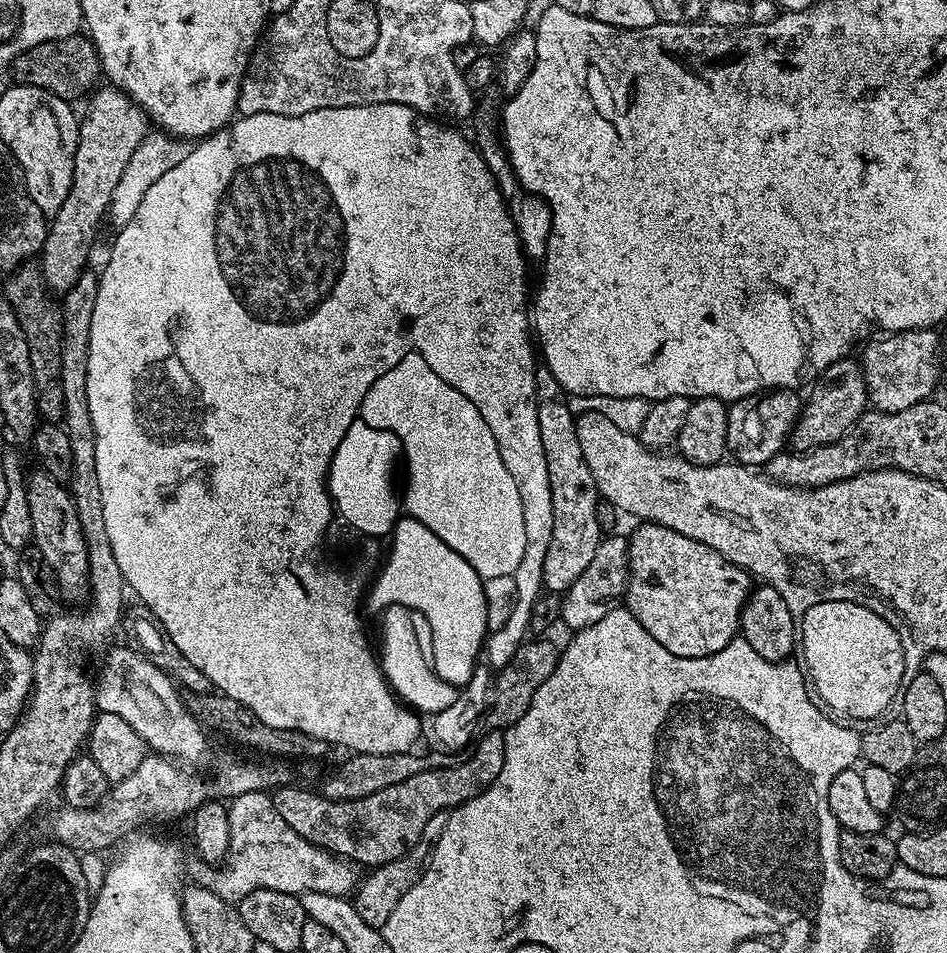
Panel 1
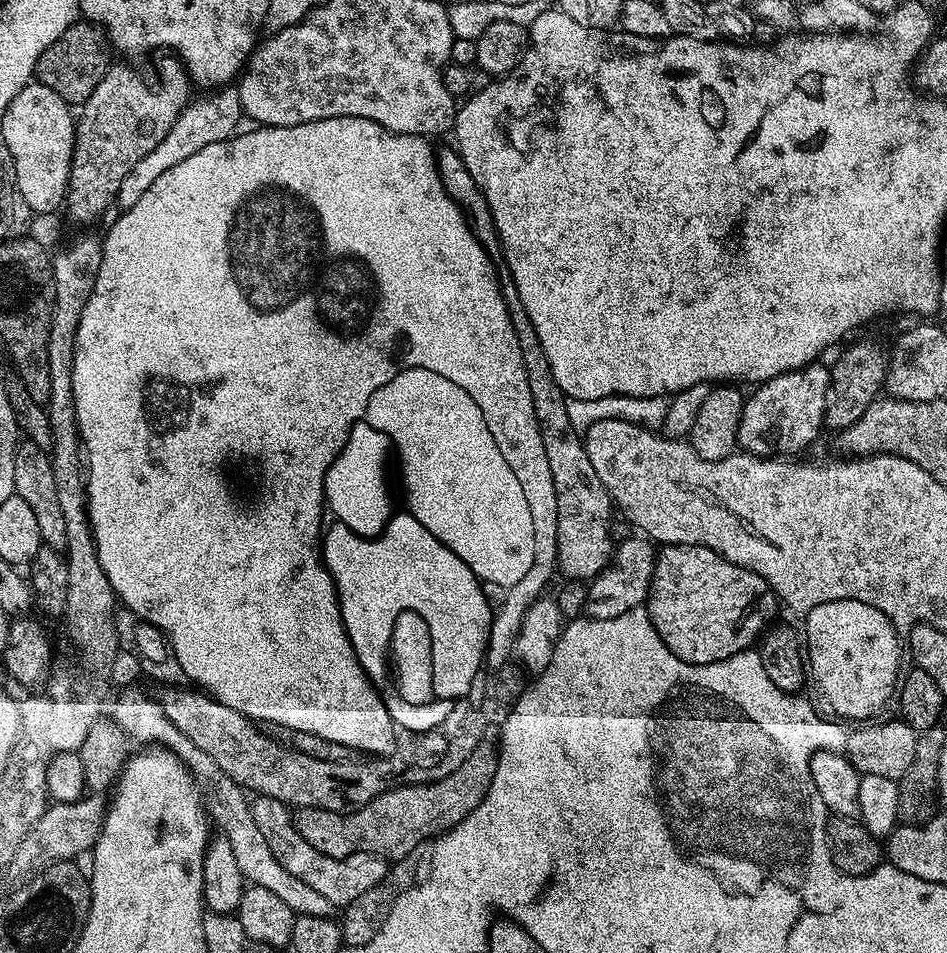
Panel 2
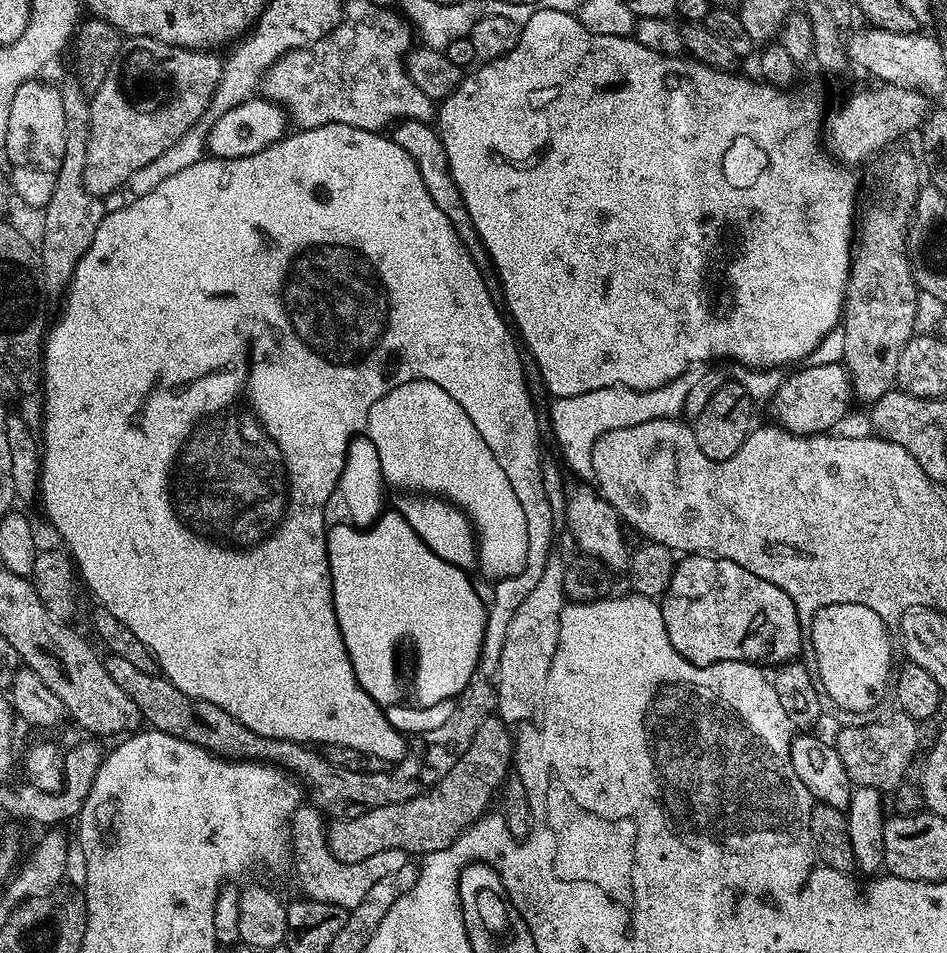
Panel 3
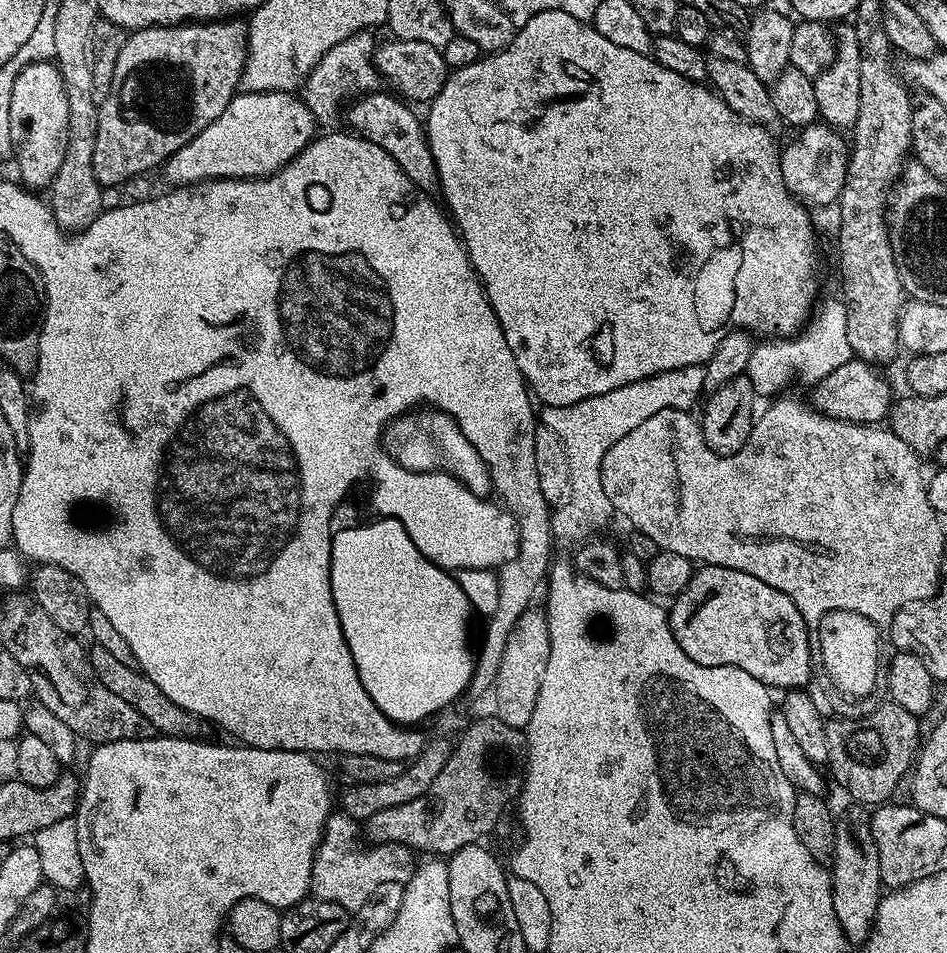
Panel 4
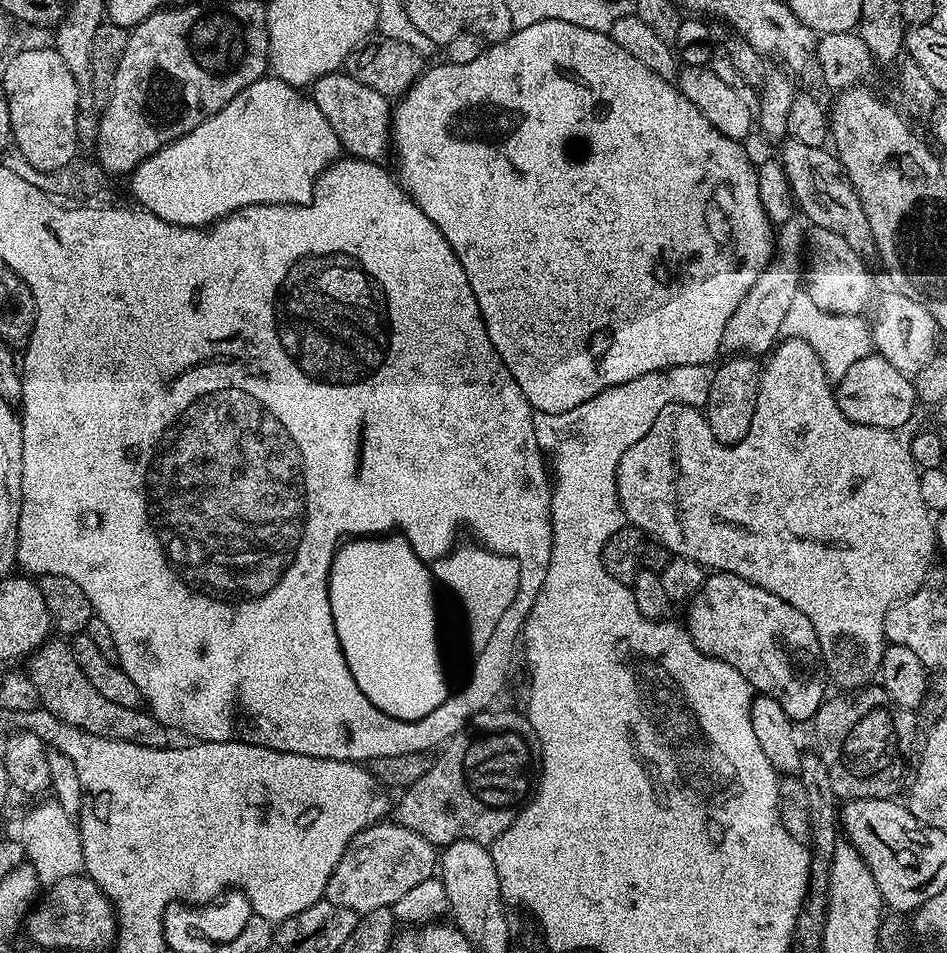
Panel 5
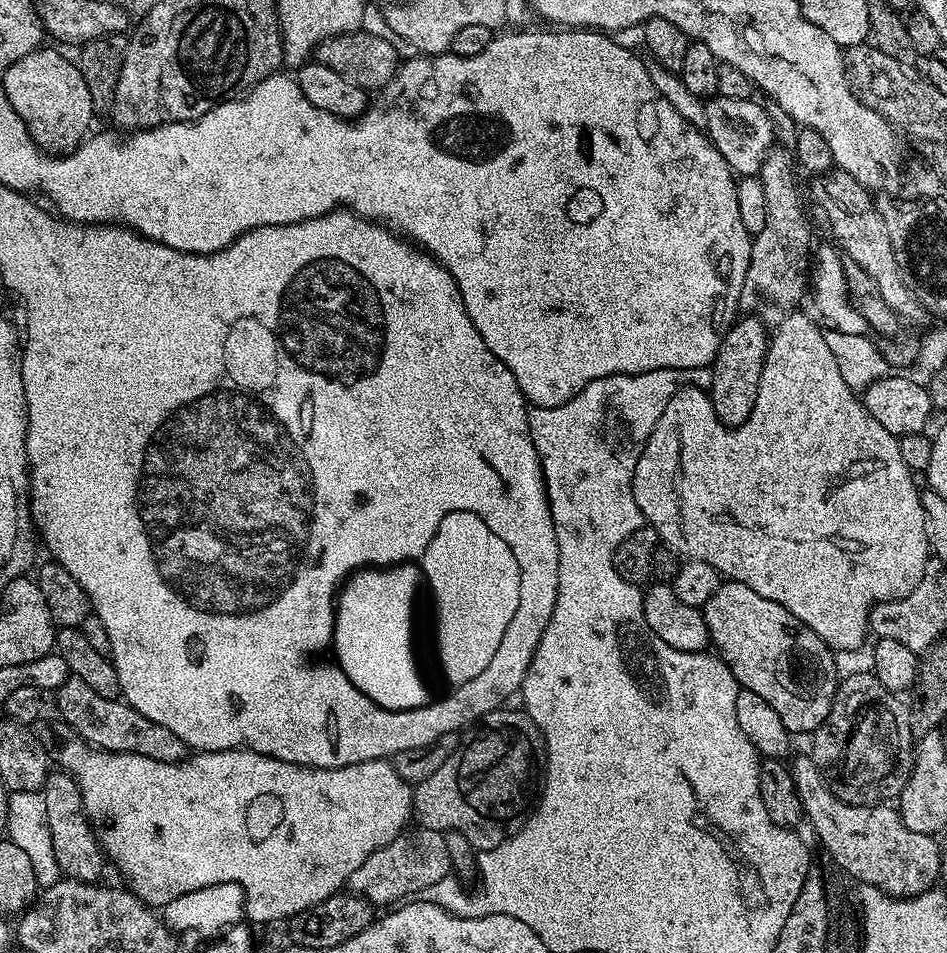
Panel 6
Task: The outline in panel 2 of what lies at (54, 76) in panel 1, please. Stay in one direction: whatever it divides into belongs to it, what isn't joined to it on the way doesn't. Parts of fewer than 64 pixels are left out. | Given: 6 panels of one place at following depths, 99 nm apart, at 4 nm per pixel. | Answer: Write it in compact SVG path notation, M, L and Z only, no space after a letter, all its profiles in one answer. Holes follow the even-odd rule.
M77 22L62 34L62 38L58 38L58 42L54 42L54 46L44 51L42 58L38 58L35 79L50 86L50 90L54 90L54 94L61 96L69 106L82 106L90 94L94 94L94 86L102 82L113 63L114 49L105 33L91 22Z

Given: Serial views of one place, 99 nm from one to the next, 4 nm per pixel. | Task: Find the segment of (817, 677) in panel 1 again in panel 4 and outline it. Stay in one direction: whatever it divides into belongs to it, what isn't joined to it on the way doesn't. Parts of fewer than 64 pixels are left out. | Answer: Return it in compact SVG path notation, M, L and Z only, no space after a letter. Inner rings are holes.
M830 611L817 621L816 628L816 648L833 684L848 696L868 695L876 684L880 664L879 627L860 612Z

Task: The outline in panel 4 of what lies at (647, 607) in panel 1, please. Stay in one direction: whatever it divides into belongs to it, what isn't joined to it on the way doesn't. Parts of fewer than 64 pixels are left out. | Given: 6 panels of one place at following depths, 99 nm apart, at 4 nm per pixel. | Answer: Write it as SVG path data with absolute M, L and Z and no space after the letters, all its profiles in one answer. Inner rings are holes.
M706 564L692 573L686 590L682 590L671 601L668 625L682 650L694 662L702 666L734 666L746 670L754 678L767 684L769 689L800 690L812 676L812 654L814 640L808 637L809 621L794 606L794 602L782 590L766 586L754 574L742 574L742 570L730 570L726 566Z

